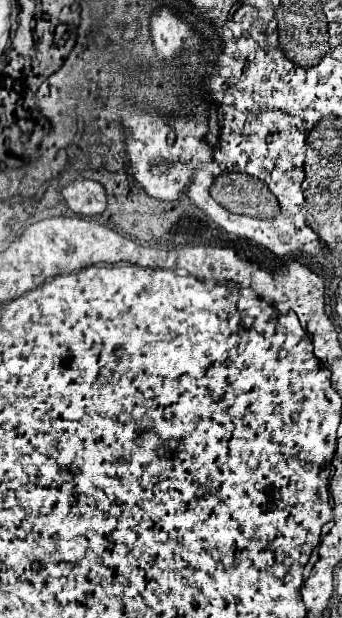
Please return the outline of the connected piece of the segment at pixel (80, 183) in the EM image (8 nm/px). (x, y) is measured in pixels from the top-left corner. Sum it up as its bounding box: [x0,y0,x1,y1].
[62,180,106,216]

